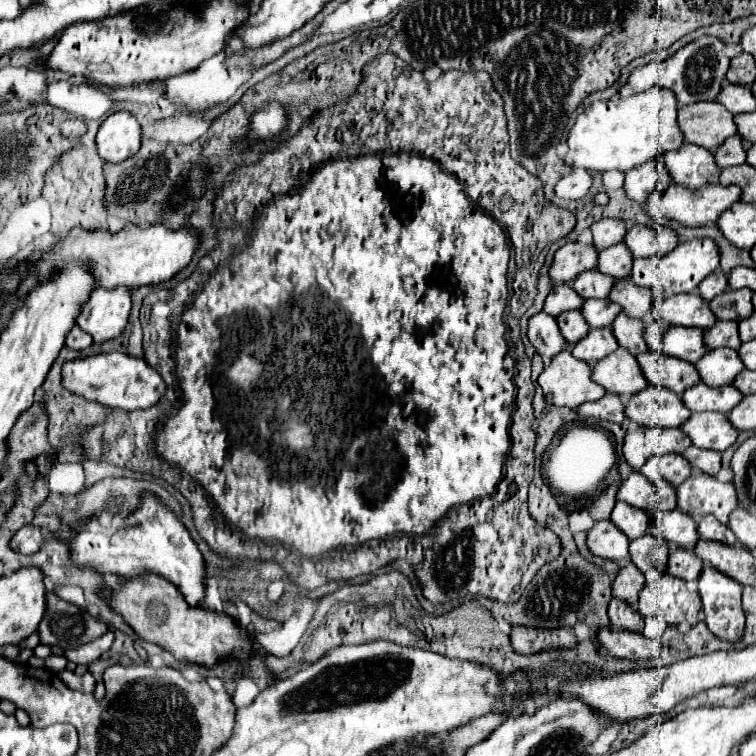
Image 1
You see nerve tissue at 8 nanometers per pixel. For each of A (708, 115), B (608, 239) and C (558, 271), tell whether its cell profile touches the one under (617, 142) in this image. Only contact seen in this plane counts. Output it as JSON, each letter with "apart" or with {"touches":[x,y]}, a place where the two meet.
{"A":{"touches":[678,126]},"B":"apart","C":"apart"}

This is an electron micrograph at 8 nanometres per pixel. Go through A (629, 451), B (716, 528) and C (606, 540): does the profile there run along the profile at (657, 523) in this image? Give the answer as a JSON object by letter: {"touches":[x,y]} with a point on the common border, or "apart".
{"A":"apart","B":{"touches":[696,530]},"C":"apart"}

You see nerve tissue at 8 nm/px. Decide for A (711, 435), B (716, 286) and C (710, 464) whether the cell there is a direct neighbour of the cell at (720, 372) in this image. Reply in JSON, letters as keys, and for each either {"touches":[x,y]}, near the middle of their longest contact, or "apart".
{"A":"apart","B":"apart","C":"apart"}

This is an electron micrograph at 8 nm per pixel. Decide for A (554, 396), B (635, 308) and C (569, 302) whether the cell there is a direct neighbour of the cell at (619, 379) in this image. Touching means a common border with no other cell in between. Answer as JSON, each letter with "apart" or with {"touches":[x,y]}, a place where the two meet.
{"A":{"touches":[596,382]},"B":"apart","C":"apart"}

